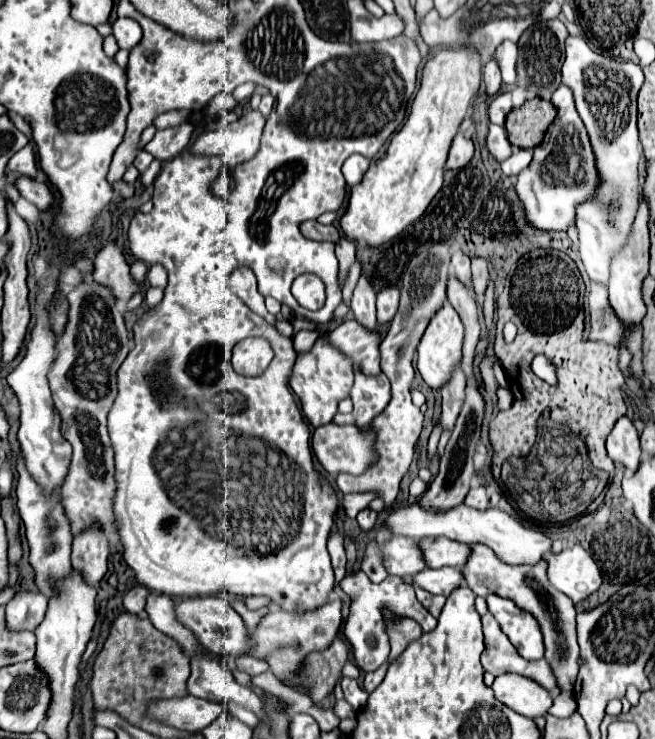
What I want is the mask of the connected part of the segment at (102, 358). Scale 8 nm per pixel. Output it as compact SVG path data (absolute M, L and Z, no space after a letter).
M93 279L75 287L67 295L67 299L69 299L69 323L57 343L59 357L55 359L55 363L49 371L49 387L53 393L53 401L61 413L61 419L63 419L61 433L73 445L69 475L61 489L61 493L63 493L61 503L65 507L65 515L71 523L73 535L77 531L81 531L81 527L87 527L89 523L95 523L95 521L101 523L103 529L117 531L117 521L113 519L113 509L111 509L115 479L113 479L113 451L111 451L109 435L107 435L107 413L109 413L113 399L117 395L117 369L121 367L121 363L125 361L125 357L129 353L129 333L127 333L123 315L117 309L117 301L113 299L111 291L107 287L101 287L99 283L93 283Z

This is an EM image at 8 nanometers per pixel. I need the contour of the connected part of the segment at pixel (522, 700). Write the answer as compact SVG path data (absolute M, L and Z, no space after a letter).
M501 675L491 685L495 699L529 719L541 717L553 705L551 693L523 675Z

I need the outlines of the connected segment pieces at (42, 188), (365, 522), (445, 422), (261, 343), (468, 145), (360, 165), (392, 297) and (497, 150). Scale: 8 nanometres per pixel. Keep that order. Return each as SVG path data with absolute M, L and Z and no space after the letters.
M19 177L15 185L17 185L19 193L21 193L27 201L31 201L39 211L47 211L47 209L55 203L53 191L51 191L43 181Z
M363 509L359 515L357 515L357 523L359 523L359 527L363 529L363 531L369 531L369 529L373 529L373 525L377 523L377 513L373 511L373 509Z
M457 367L453 379L441 389L441 395L443 395L441 427L443 431L451 431L455 427L455 421L465 401L465 375L461 375L461 367Z
M249 337L235 345L231 363L233 369L241 375L261 375L269 367L271 359L273 351L269 341L261 337Z
M457 135L453 139L453 145L451 145L451 151L449 151L449 159L447 159L447 167L449 169L461 169L465 167L471 157L475 153L475 145L471 139L465 139L463 135Z
M361 155L349 157L349 159L345 161L345 165L343 165L343 175L345 175L345 179L347 179L347 185L353 187L353 185L361 183L367 169L369 169L369 159L365 159L365 157L361 157Z
M383 287L377 293L377 321L381 325L389 323L399 307L399 289L397 287Z
M491 125L489 127L489 135L487 135L487 149L489 153L497 159L497 161L503 161L511 155L513 147L507 139L507 131L505 127L499 127L499 125Z

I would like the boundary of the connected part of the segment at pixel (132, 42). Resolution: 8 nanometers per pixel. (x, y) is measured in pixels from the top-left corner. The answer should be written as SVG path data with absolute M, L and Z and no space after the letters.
M117 19L111 29L119 49L133 49L141 41L141 27L133 19Z

